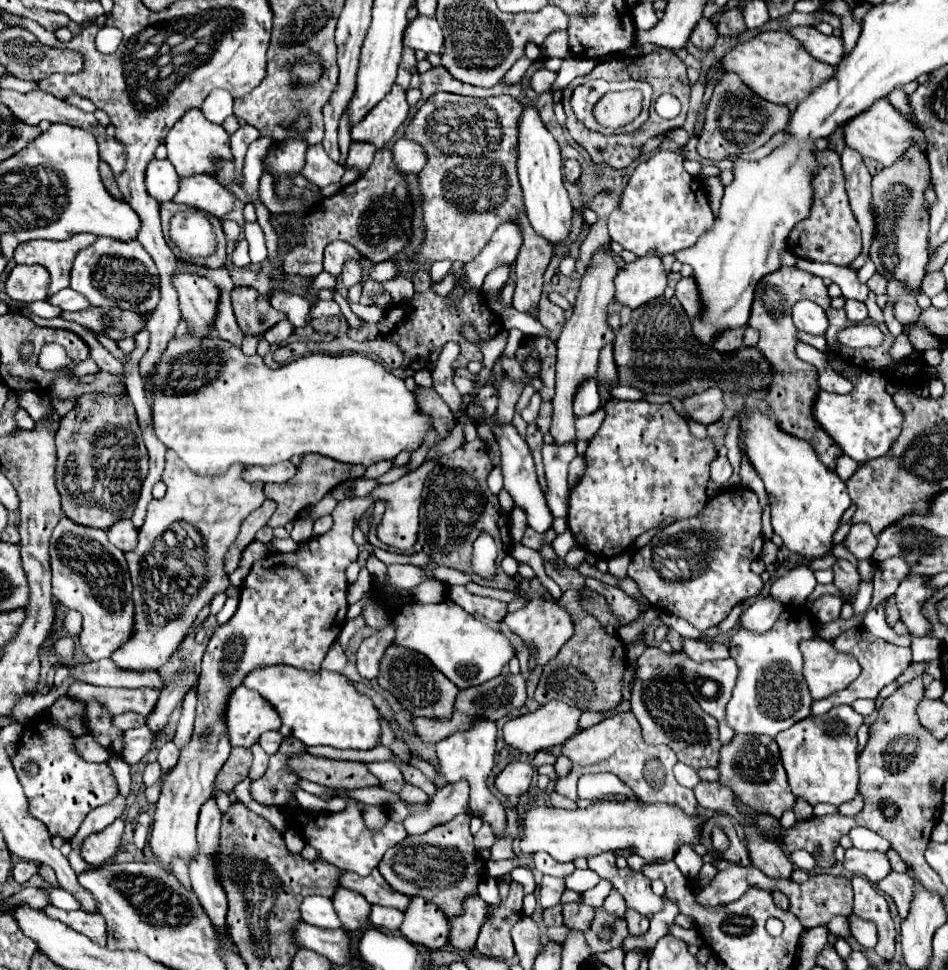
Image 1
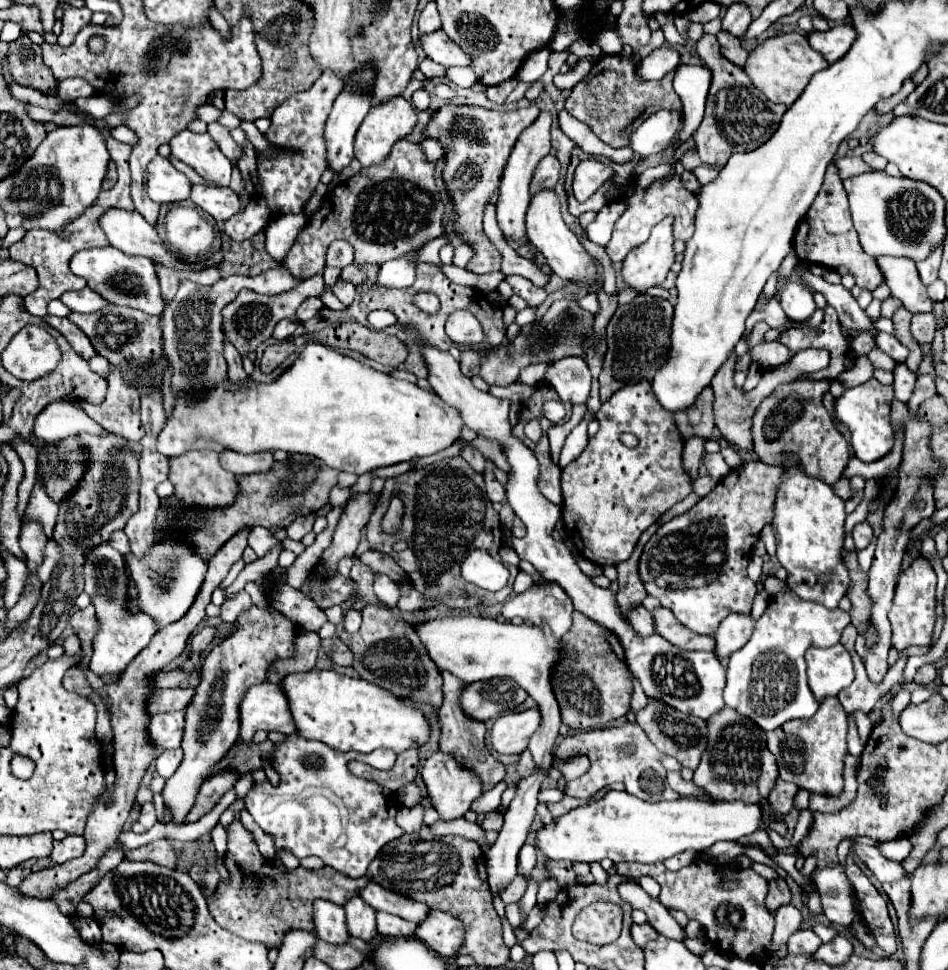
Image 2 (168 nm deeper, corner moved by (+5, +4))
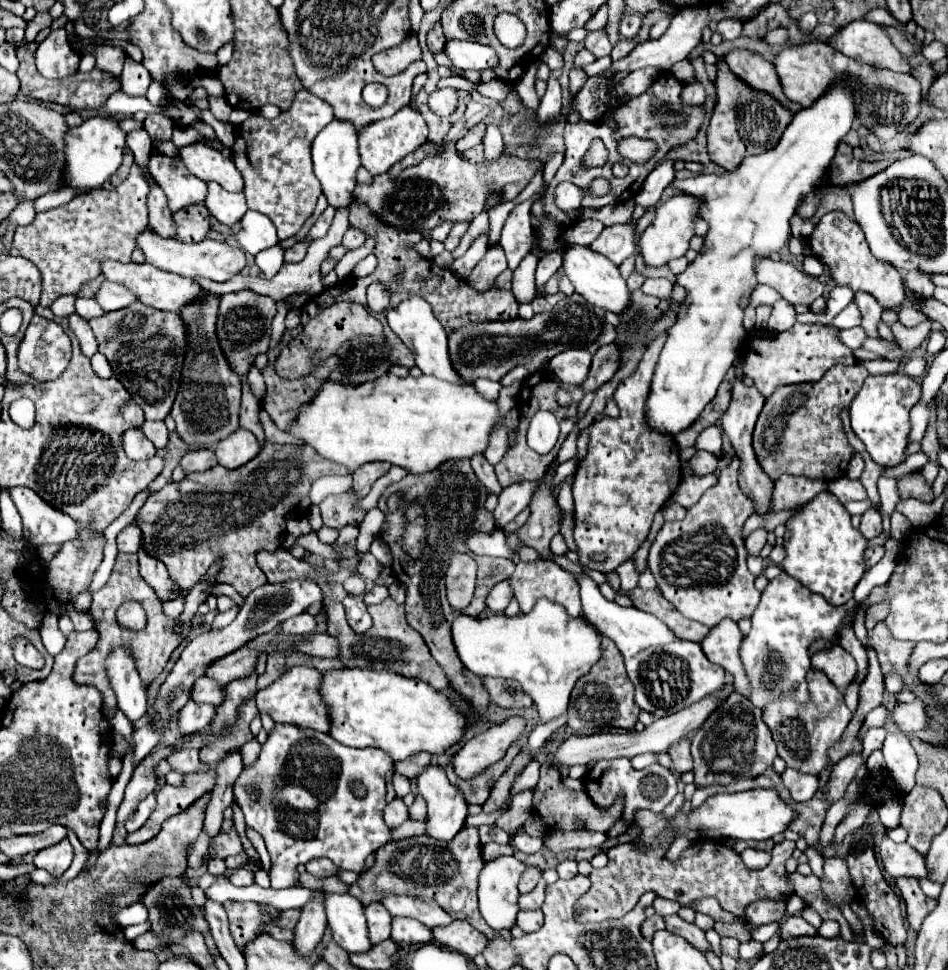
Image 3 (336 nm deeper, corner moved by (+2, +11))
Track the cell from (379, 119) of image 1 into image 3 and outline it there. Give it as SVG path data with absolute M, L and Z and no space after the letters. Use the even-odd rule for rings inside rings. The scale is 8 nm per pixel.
M406 106L406 108L402 108L402 112L396 112L392 118L378 120L378 124L370 124L370 128L366 128L366 132L362 132L362 136L358 136L362 166L372 176L386 174L396 162L400 162L408 154L416 152L426 140L428 140L428 126L426 126L422 114L414 112L410 106Z

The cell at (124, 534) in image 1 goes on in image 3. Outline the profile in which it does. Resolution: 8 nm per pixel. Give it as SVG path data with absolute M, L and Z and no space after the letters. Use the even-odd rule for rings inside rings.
M132 524L128 528L124 528L118 538L116 538L116 544L118 544L118 552L128 552L128 554L134 554L140 550L140 538L142 532L138 532L138 526Z

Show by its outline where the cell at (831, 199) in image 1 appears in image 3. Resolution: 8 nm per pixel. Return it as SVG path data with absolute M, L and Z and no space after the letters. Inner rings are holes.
M828 212L806 242L812 248L812 252L830 268L830 274L838 286L848 286L852 288L854 294L856 292L872 294L884 310L896 310L906 300L902 274L896 268L890 268L890 264L874 260L862 228L854 220L842 216L842 212Z

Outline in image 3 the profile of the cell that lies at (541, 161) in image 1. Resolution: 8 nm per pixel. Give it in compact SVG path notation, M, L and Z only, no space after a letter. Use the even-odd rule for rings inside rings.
M568 246L562 256L564 256L566 276L574 284L576 292L584 296L592 306L598 306L614 314L622 314L630 306L632 296L626 288L626 280L620 276L618 266L610 264L610 260L606 260L604 256L598 256L596 252L590 252L588 246Z

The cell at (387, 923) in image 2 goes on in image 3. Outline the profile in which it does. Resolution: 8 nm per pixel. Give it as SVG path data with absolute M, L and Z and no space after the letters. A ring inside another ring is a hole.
M394 918L392 940L402 948L410 948L412 944L428 944L432 940L432 932L412 918Z

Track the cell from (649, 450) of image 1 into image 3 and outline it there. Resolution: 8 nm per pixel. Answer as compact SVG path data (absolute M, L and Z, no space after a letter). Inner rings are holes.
M662 332L650 348L644 352L636 372L618 384L614 400L620 408L618 418L600 418L590 426L590 444L588 444L588 456L580 462L576 474L574 474L574 486L572 486L572 496L574 496L574 542L578 546L578 560L584 568L598 570L602 574L616 570L622 562L630 560L634 552L640 548L640 544L646 540L648 530L652 526L654 514L662 508L662 504L676 492L680 478L682 478L682 462L678 456L678 446L676 440L670 438L668 434L660 434L652 430L646 420L644 420L644 404L650 392L650 382L652 374L660 356L660 350L666 342L668 334ZM590 554L608 554L606 562L592 562Z

